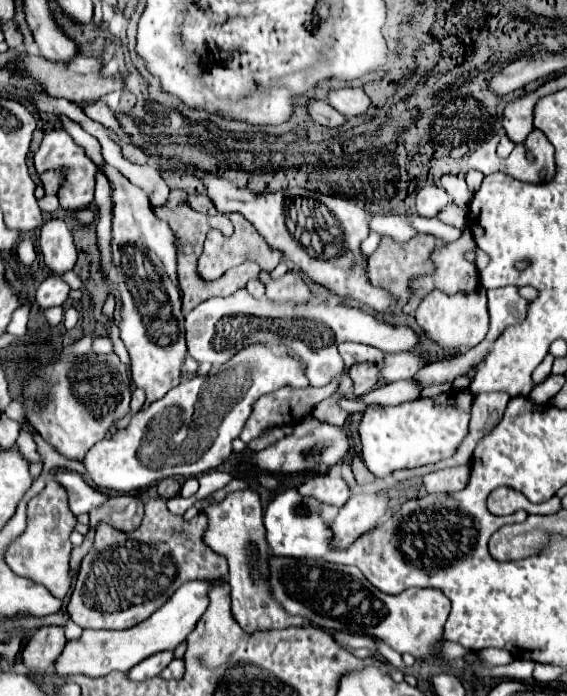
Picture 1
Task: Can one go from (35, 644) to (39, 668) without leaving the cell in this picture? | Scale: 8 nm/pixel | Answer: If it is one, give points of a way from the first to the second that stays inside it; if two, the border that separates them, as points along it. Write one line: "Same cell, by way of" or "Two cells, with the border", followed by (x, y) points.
Same cell, by way of (35, 657)

